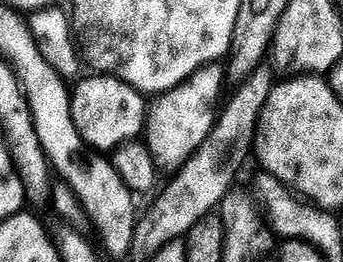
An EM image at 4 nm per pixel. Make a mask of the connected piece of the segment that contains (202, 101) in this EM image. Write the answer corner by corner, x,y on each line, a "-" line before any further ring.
219,61
207,63
199,71
193,72
186,83
171,91
162,92
150,104
145,142
147,148
153,153
155,164
164,172
177,172
197,153
198,147
209,137
216,123
221,100
224,98
223,81
225,82
224,64

